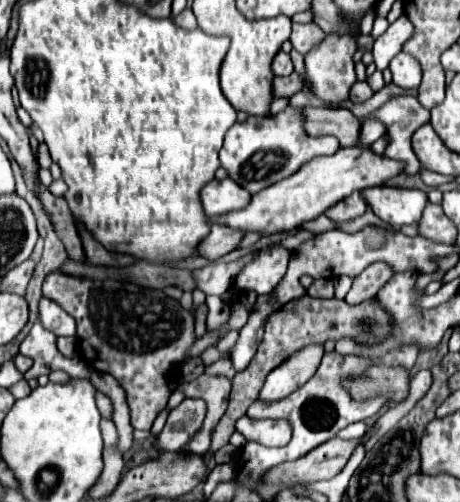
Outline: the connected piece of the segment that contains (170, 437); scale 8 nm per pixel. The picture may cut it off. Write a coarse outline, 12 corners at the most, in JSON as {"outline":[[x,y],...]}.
{"outline":[[184,398],[156,438],[158,452],[180,450],[206,416],[204,400]]}

